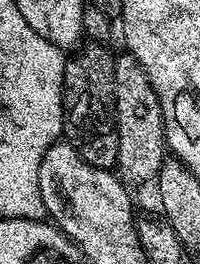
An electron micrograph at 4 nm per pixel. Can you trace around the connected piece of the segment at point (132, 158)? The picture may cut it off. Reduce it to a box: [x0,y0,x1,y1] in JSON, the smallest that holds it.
[113,52,167,186]

